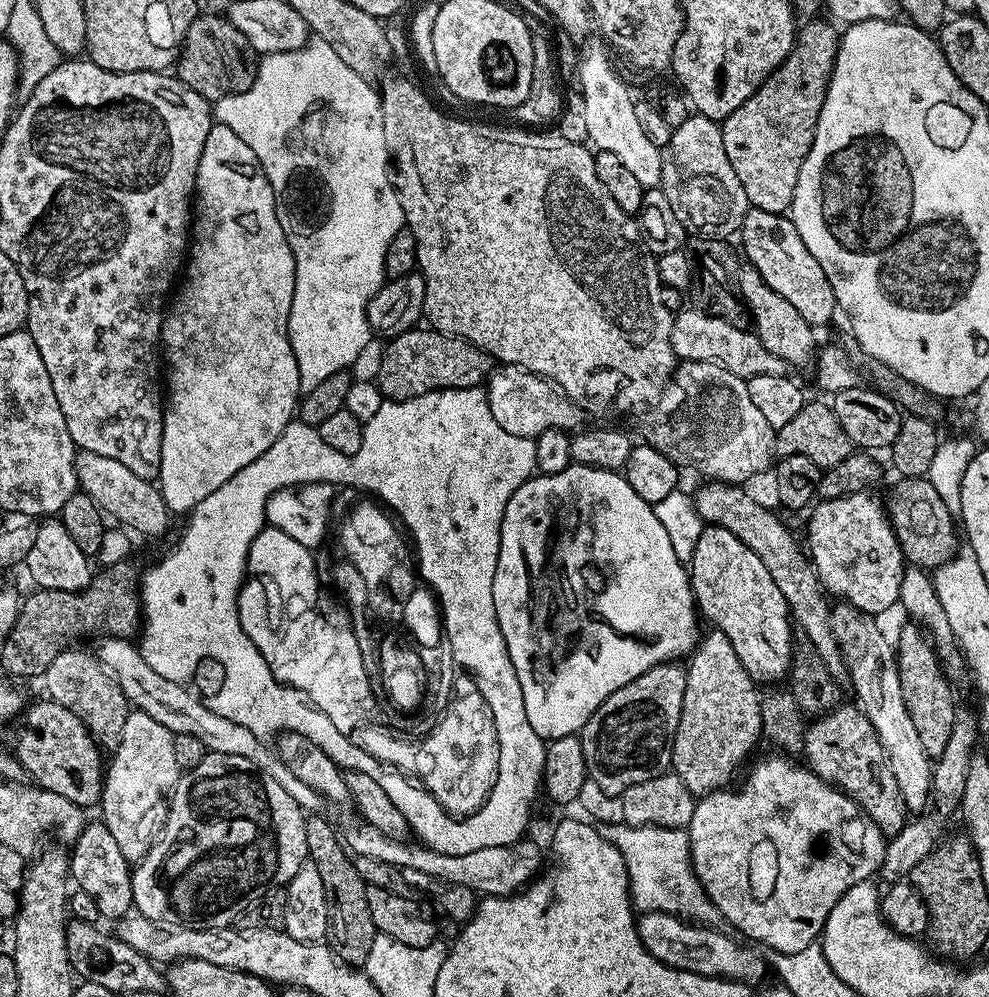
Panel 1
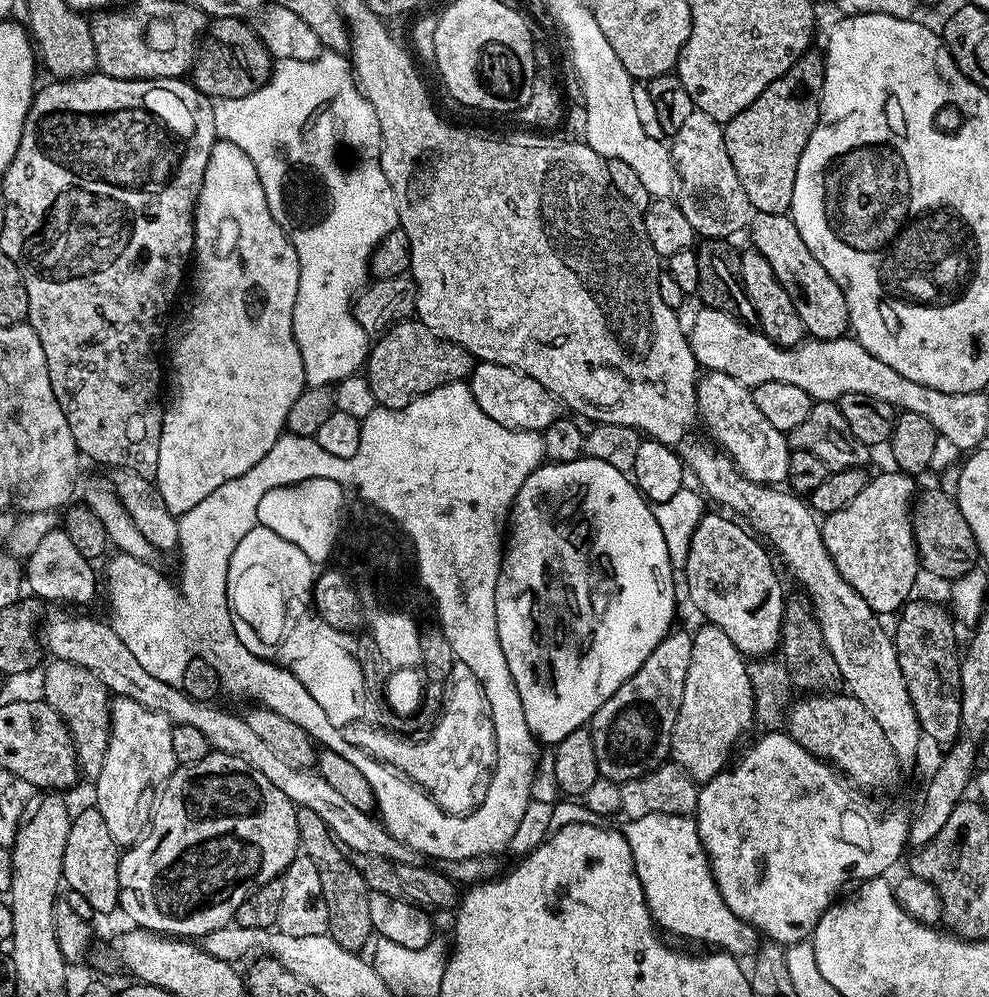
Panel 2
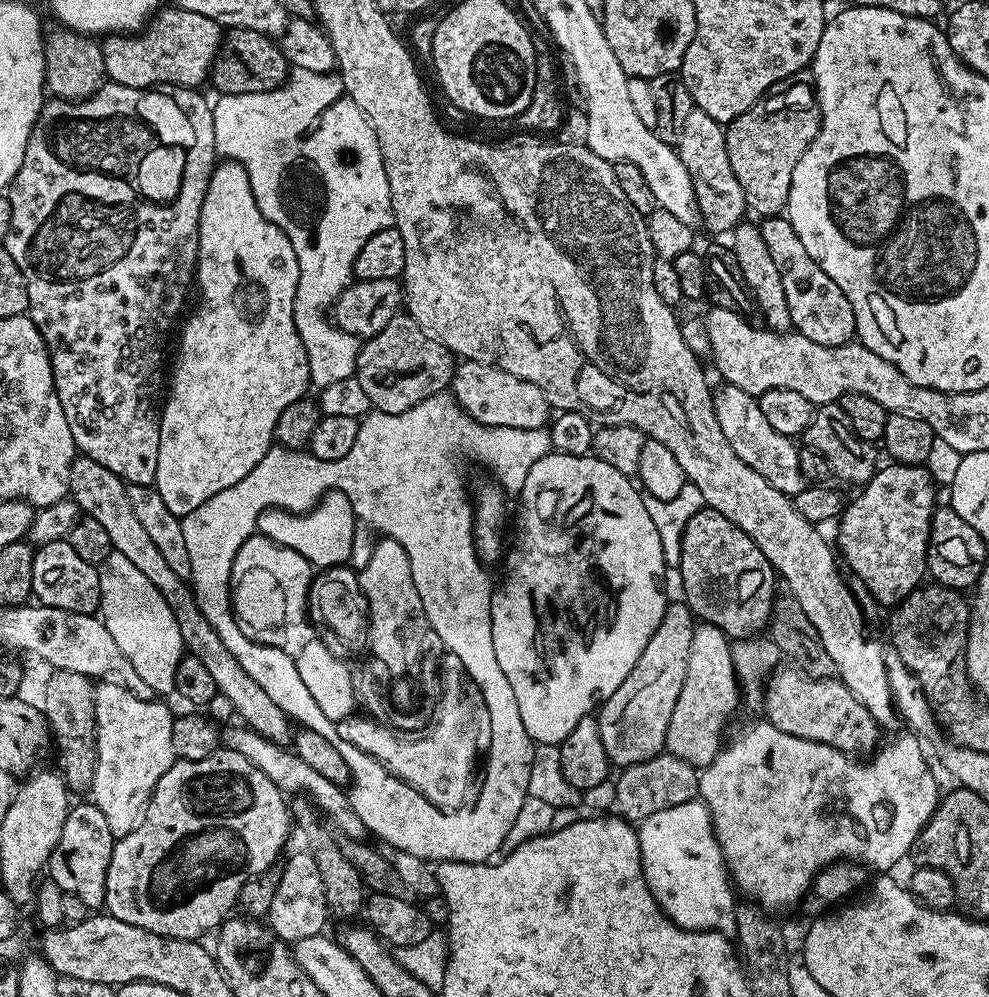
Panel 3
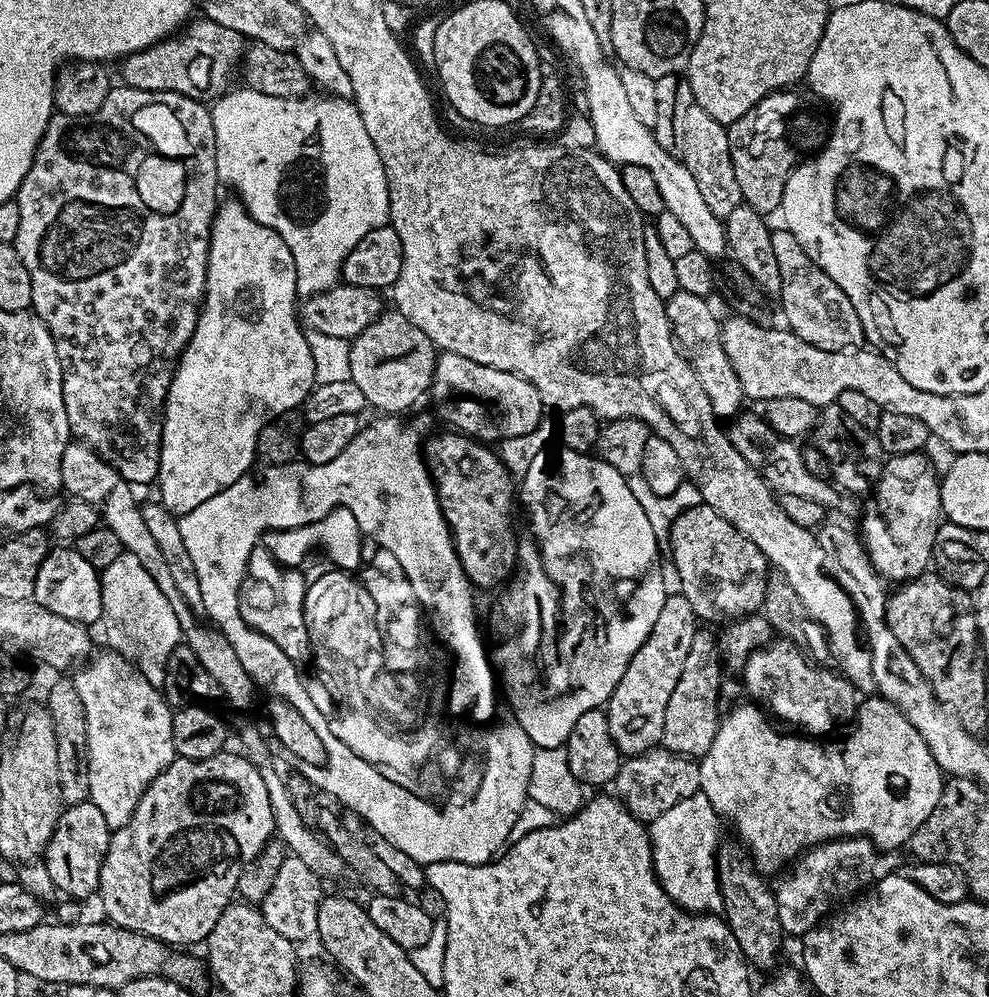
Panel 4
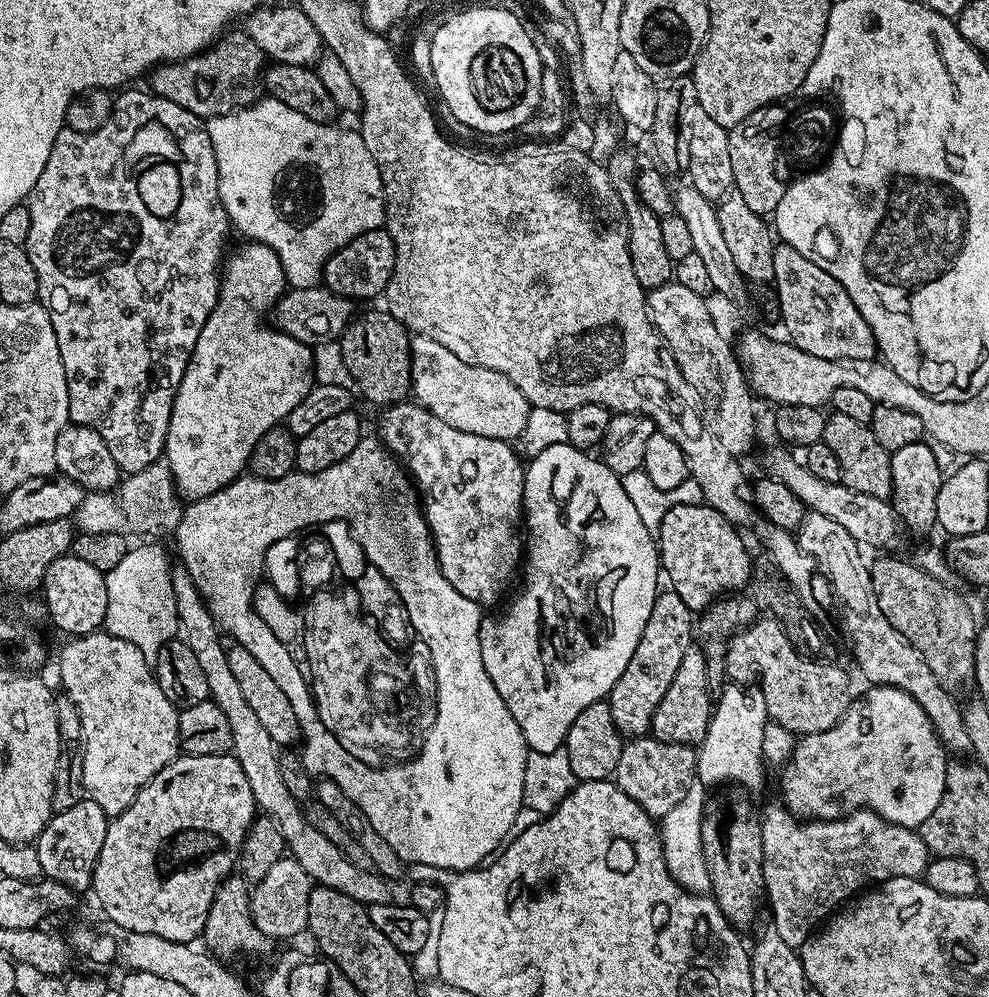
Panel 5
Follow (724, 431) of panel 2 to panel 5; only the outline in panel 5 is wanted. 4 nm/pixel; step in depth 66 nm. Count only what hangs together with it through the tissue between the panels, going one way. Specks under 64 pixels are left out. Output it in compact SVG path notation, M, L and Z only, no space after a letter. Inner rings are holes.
M784 446L772 448L764 456L764 464L768 467L769 477L781 480L790 490L794 490L796 497L801 500L805 509L826 514L826 518L834 518L838 526L844 527L846 534L854 538L861 546L868 544L872 548L888 548L902 533L900 518L896 509L888 500L874 498L870 494L862 494L858 490L850 490L844 483L822 482L822 478L814 478L803 462L791 456L789 449Z

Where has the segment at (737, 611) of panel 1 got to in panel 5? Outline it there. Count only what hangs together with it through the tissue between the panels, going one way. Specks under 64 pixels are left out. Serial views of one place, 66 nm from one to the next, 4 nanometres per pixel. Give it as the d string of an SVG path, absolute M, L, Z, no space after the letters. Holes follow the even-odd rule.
M679 504L674 506L662 518L662 526L658 533L658 551L660 553L660 566L666 580L669 580L671 591L686 602L686 606L693 614L699 614L705 608L719 600L721 596L736 594L740 588L752 579L753 553L748 553L744 540L739 536L737 525L730 523L718 510L708 504Z

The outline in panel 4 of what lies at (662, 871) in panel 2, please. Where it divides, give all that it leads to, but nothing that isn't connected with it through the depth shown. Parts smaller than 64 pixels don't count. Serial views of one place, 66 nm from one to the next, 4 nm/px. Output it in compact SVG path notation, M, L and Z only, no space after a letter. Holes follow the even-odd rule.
M704 792L678 802L649 823L652 865L664 892L684 911L693 914L722 912L722 898L716 864L720 819Z

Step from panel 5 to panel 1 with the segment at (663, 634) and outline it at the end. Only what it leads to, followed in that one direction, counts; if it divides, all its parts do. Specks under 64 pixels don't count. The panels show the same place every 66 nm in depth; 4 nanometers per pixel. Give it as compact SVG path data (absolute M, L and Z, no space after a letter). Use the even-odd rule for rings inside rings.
M665 662L658 666L654 666L650 670L646 670L646 674L634 678L634 682L626 682L626 686L614 690L614 694L610 694L610 698L606 698L602 702L602 706L598 706L598 710L594 710L594 714L586 722L586 726L580 729L578 735L582 742L582 754L586 754L586 770L588 771L588 778L596 782L606 794L620 797L626 790L630 790L630 786L638 786L638 782L646 782L646 778L658 778L662 773L671 769L672 743L674 742L674 734L678 730L678 718L682 714L682 698L686 698L687 677L688 673L685 665L680 662Z

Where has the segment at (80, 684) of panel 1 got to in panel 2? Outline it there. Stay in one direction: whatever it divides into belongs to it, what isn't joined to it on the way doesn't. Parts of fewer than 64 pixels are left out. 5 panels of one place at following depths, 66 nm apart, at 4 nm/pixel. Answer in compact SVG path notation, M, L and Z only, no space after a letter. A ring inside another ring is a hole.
M53 659L51 663L52 665L44 672L42 699L54 710L58 710L58 714L66 722L68 733L76 742L81 773L85 777L95 778L98 774L102 774L102 762L106 762L106 750L112 733L112 700L110 699L109 690L102 682L102 678L98 678L98 674L94 674L82 666L74 666L74 662Z

